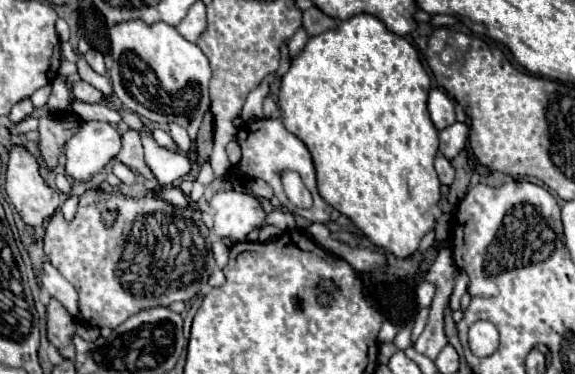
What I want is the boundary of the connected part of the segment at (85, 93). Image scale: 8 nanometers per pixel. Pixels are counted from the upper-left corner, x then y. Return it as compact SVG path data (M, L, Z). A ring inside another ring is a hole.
M85 81L75 83L75 85L73 85L73 93L75 93L77 99L81 99L81 101L85 101L85 103L101 103L103 97L105 97L99 89L95 89L93 85L89 85L89 83L85 83Z

